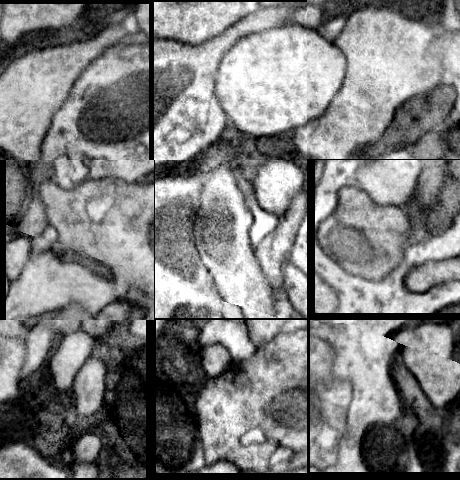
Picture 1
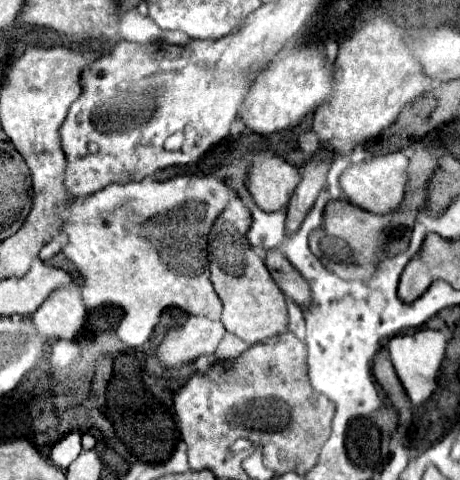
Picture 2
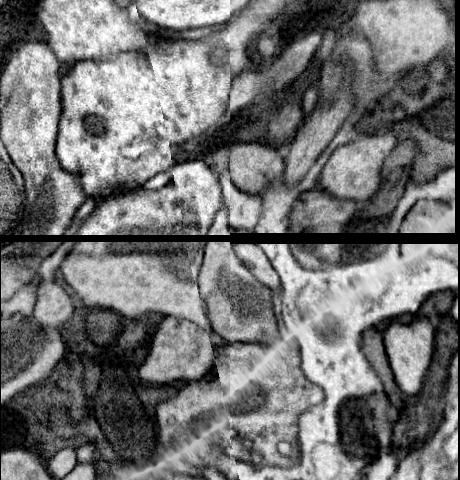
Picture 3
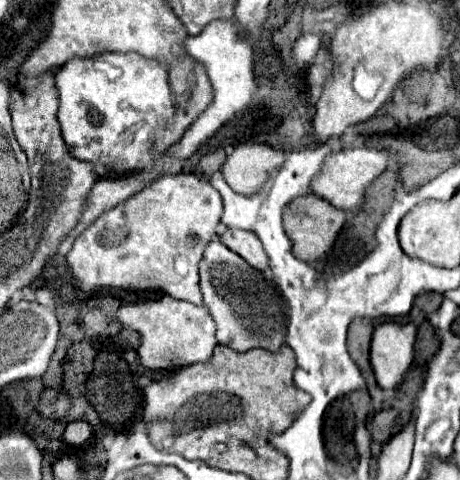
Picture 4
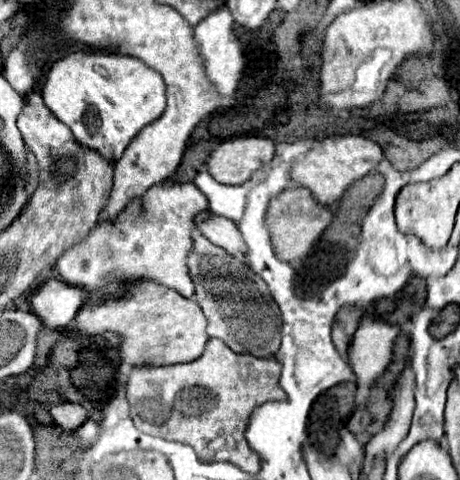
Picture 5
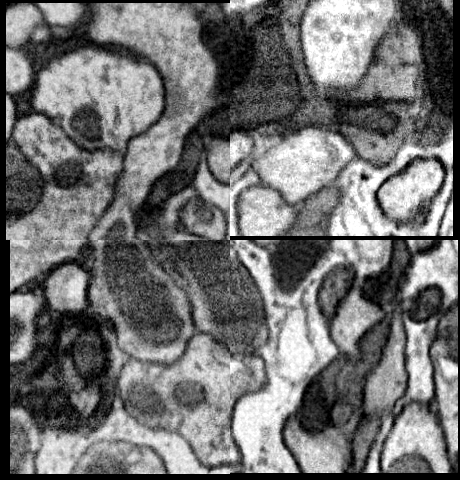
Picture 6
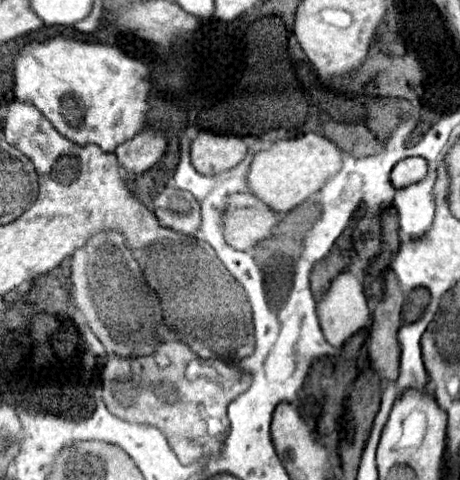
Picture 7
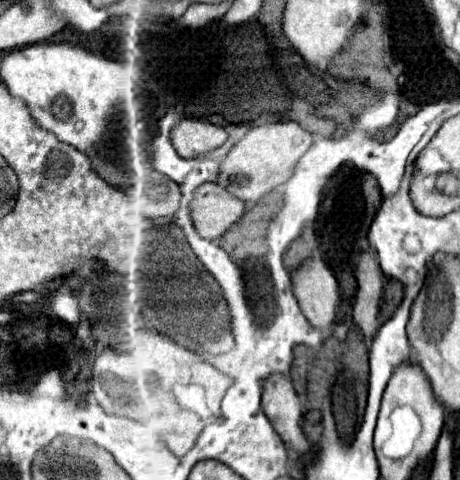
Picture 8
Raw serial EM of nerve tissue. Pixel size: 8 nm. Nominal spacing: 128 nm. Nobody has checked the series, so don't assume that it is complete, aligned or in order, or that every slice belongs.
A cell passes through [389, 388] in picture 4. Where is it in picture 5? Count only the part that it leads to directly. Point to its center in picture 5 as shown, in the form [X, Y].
[370, 352]

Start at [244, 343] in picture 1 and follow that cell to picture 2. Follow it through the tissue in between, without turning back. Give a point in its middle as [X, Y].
[199, 337]

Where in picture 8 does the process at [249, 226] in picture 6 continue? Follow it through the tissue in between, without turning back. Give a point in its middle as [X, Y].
[213, 212]

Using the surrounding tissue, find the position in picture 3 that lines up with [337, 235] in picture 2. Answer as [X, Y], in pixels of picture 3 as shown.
[325, 227]

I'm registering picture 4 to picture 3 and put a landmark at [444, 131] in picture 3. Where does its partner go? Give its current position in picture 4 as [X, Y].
[448, 149]

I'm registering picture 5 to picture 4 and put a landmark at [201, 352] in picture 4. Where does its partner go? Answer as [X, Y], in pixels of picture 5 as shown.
[203, 349]

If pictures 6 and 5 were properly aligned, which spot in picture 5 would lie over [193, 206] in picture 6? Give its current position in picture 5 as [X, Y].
[184, 204]

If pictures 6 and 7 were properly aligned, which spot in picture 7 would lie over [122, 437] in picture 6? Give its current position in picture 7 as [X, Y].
[115, 443]

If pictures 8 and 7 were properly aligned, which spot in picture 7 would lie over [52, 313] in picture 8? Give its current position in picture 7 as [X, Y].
[50, 303]

